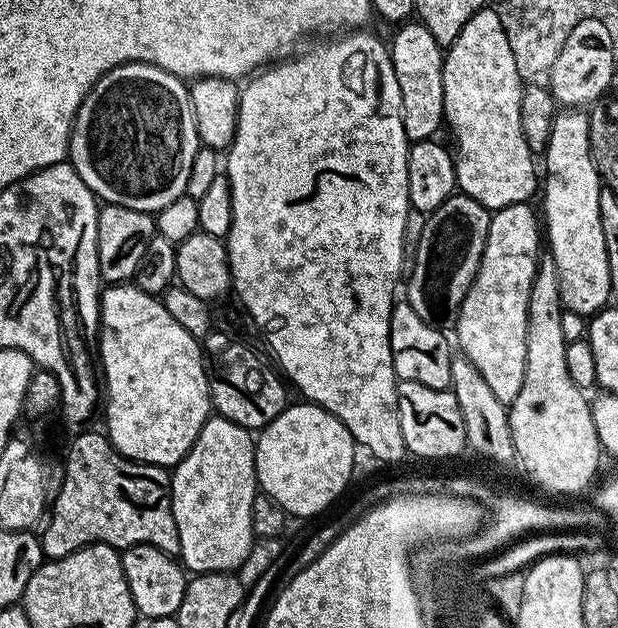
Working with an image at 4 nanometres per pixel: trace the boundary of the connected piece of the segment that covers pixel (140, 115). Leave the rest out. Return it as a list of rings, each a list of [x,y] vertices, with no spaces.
[[[129,61],[108,70],[82,100],[70,133],[68,159],[99,202],[157,215],[168,203],[186,196],[192,159],[196,159],[199,148],[187,82],[155,65]]]

